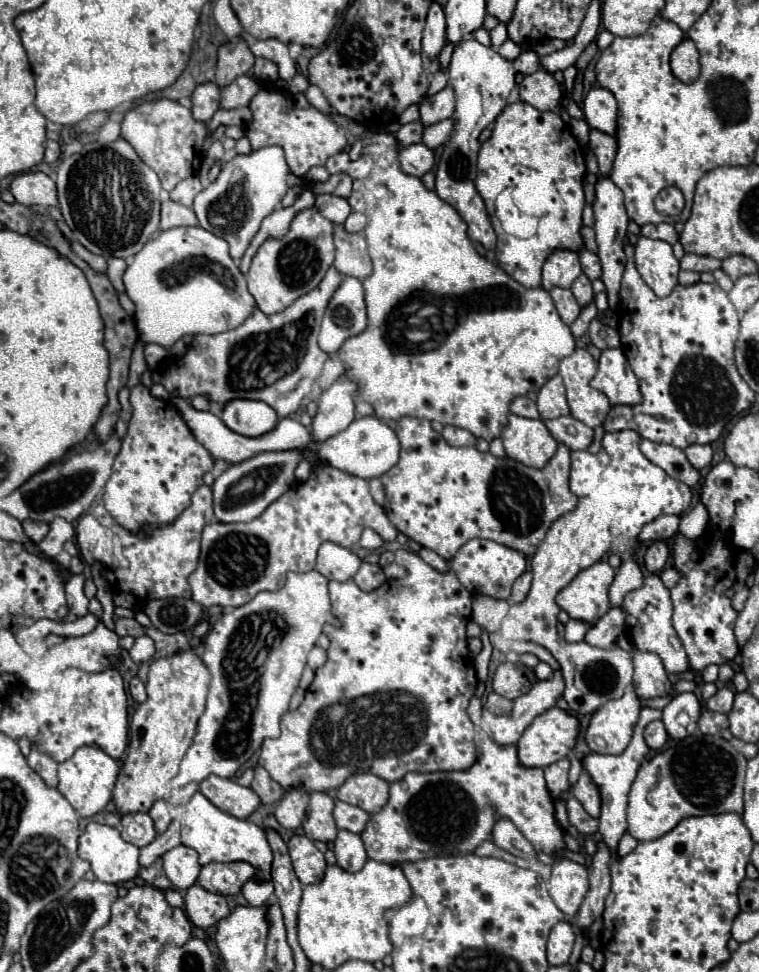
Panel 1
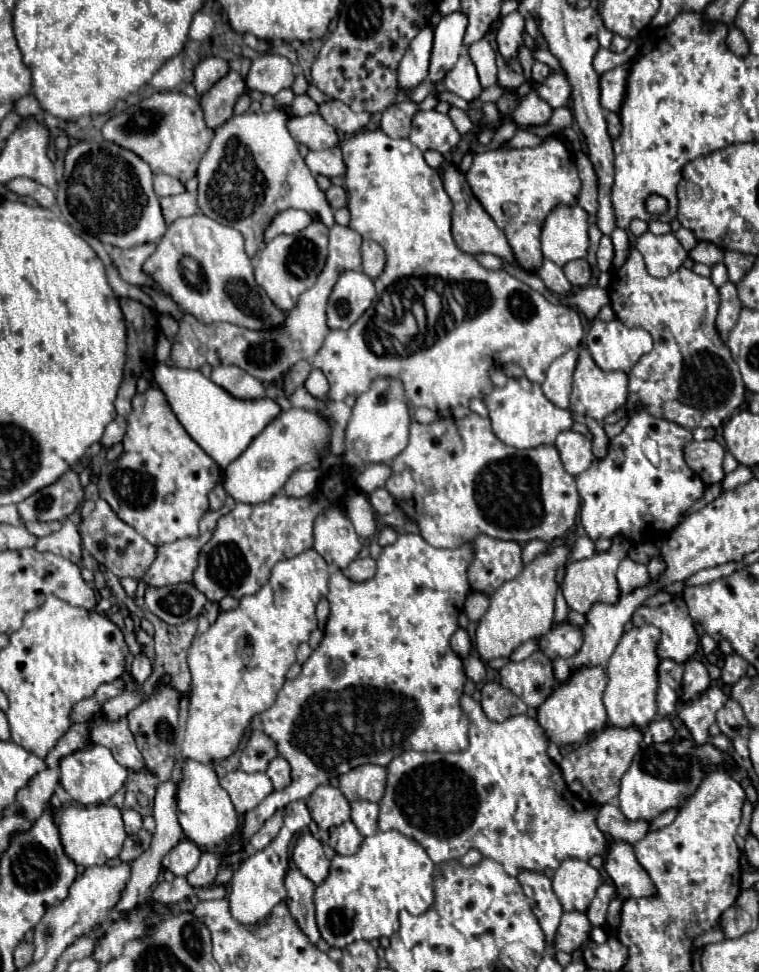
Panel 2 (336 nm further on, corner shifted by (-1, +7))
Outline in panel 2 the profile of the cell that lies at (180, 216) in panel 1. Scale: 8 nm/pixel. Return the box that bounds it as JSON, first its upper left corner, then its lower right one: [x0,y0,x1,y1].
[161,192,199,224]

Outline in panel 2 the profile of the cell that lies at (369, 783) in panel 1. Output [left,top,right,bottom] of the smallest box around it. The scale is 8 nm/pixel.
[339,764,387,802]

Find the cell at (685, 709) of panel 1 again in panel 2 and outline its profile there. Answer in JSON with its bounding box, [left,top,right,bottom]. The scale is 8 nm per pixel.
[683,660,711,700]

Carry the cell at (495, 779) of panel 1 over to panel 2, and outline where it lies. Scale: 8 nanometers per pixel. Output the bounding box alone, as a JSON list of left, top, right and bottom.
[379,696,607,876]

